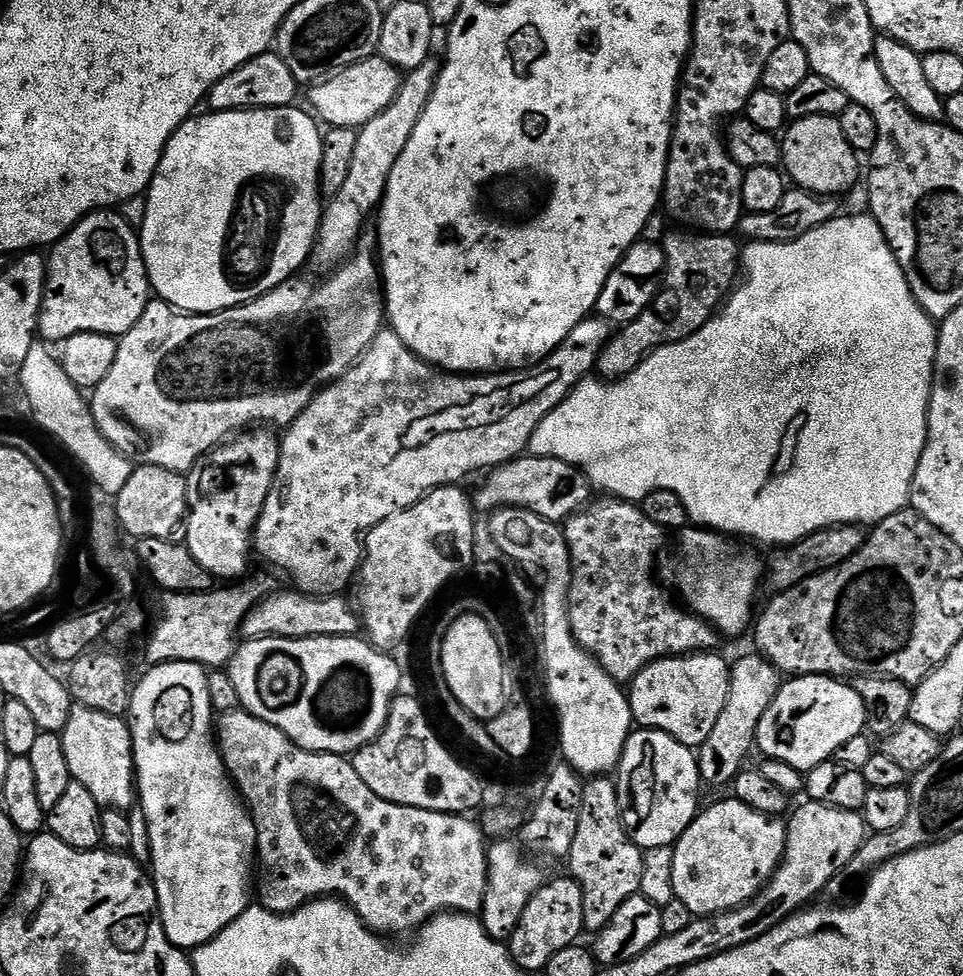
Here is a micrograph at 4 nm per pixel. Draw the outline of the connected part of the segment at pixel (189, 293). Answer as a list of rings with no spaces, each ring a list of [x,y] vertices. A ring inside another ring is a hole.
[[[300,106],[247,108],[245,112],[212,112],[208,116],[197,115],[185,120],[170,138],[152,183],[148,186],[146,218],[138,229],[148,282],[159,299],[185,314],[224,312],[227,308],[237,308],[240,304],[257,300],[279,284],[285,284],[299,273],[296,271],[303,264],[309,263],[316,235],[320,232],[320,167],[324,137],[317,117],[305,112]],[[256,172],[281,172],[296,187],[296,196],[292,196],[292,208],[288,208],[288,220],[284,220],[284,236],[280,236],[280,252],[276,252],[276,265],[272,272],[268,272],[268,277],[264,279],[264,284],[260,284],[260,288],[252,292],[232,292],[232,288],[224,284],[224,276],[220,276],[220,240],[224,240],[224,224],[228,224],[228,212],[232,212],[232,196],[236,196],[236,184],[240,184],[244,176],[252,176]]]

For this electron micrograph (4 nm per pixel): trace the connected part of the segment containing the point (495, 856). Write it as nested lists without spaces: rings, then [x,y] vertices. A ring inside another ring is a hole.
[[[493,839],[487,845],[488,881],[478,913],[480,925],[484,927],[486,934],[490,934],[490,938],[501,942],[507,942],[514,934],[522,918],[522,910],[526,910],[530,898],[534,898],[534,894],[546,882],[543,870],[535,864],[537,861],[529,858],[525,849],[515,839],[512,839],[513,841],[504,839]]]

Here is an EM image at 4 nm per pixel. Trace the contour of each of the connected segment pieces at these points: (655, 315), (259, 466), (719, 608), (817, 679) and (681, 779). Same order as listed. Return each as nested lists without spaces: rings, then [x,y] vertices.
[[[680,231],[684,232],[672,232],[662,240],[666,267],[662,287],[652,299],[651,306],[642,310],[634,322],[613,331],[602,354],[598,354],[594,372],[599,379],[605,382],[621,380],[631,369],[637,368],[645,356],[663,344],[687,341],[710,317],[716,315],[726,297],[733,291],[737,283],[736,268],[738,272],[742,264],[741,241],[732,234]]]
[[[244,430],[233,435],[227,442],[213,448],[207,456],[200,457],[186,476],[188,481],[186,543],[190,554],[194,554],[195,560],[198,561],[198,566],[202,566],[202,570],[206,570],[220,582],[236,582],[249,575],[248,555],[253,555],[254,552],[256,523],[262,514],[266,494],[270,494],[270,486],[274,482],[274,474],[280,461],[280,440],[268,432],[271,431]]]
[[[688,526],[679,533],[680,541],[676,544],[676,557],[672,560],[672,580],[680,591],[679,599],[683,601],[689,612],[708,621],[721,637],[740,636],[749,631],[754,620],[752,603],[756,600],[756,591],[766,576],[766,564],[759,560],[752,552],[744,548],[735,548],[731,539],[725,538],[721,533],[705,530],[699,526]]]
[[[798,676],[781,683],[780,693],[776,695],[774,702],[770,702],[766,714],[762,714],[756,731],[755,747],[761,748],[767,759],[786,762],[806,774],[814,766],[833,759],[838,746],[843,746],[845,742],[850,742],[850,738],[861,735],[865,728],[866,706],[862,698],[858,698],[851,683],[830,676]]]
[[[633,731],[624,747],[615,782],[624,826],[642,850],[672,848],[698,815],[696,803],[702,781],[697,753],[664,732]]]

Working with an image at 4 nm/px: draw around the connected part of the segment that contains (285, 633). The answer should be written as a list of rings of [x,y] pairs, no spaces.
[[[278,590],[259,600],[246,614],[242,632],[249,640],[261,640],[267,636],[274,638],[318,638],[319,636],[354,636],[361,631],[362,623],[353,605],[343,599],[343,595],[308,596],[305,592]]]

